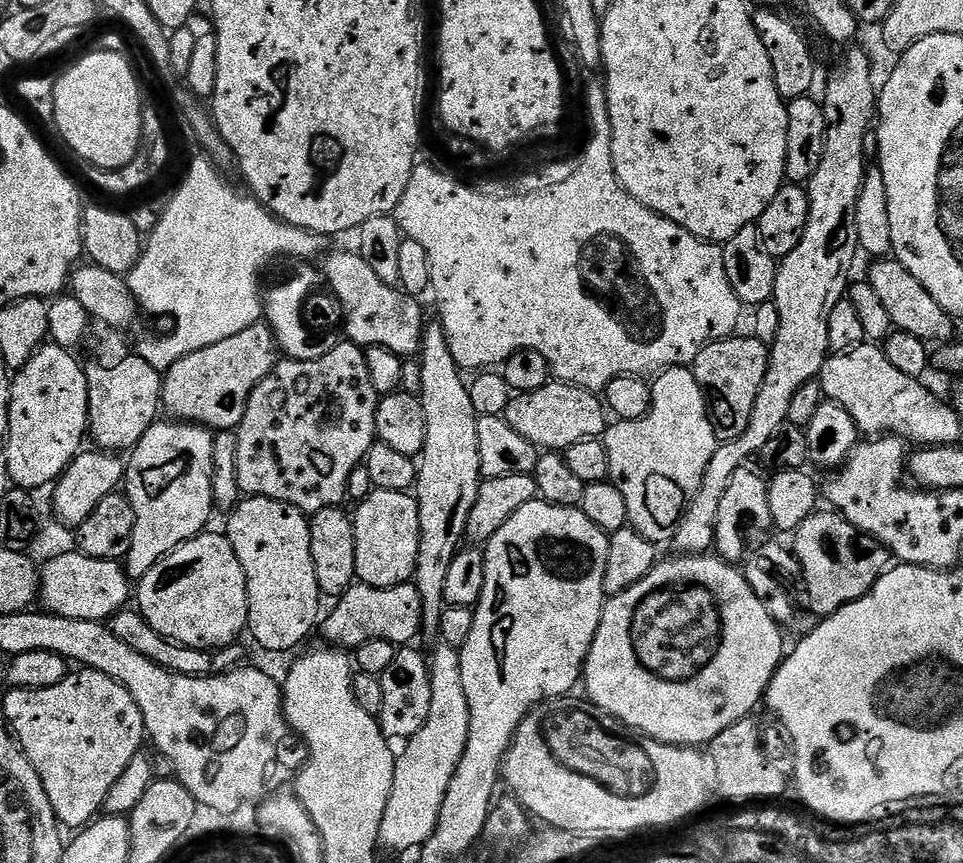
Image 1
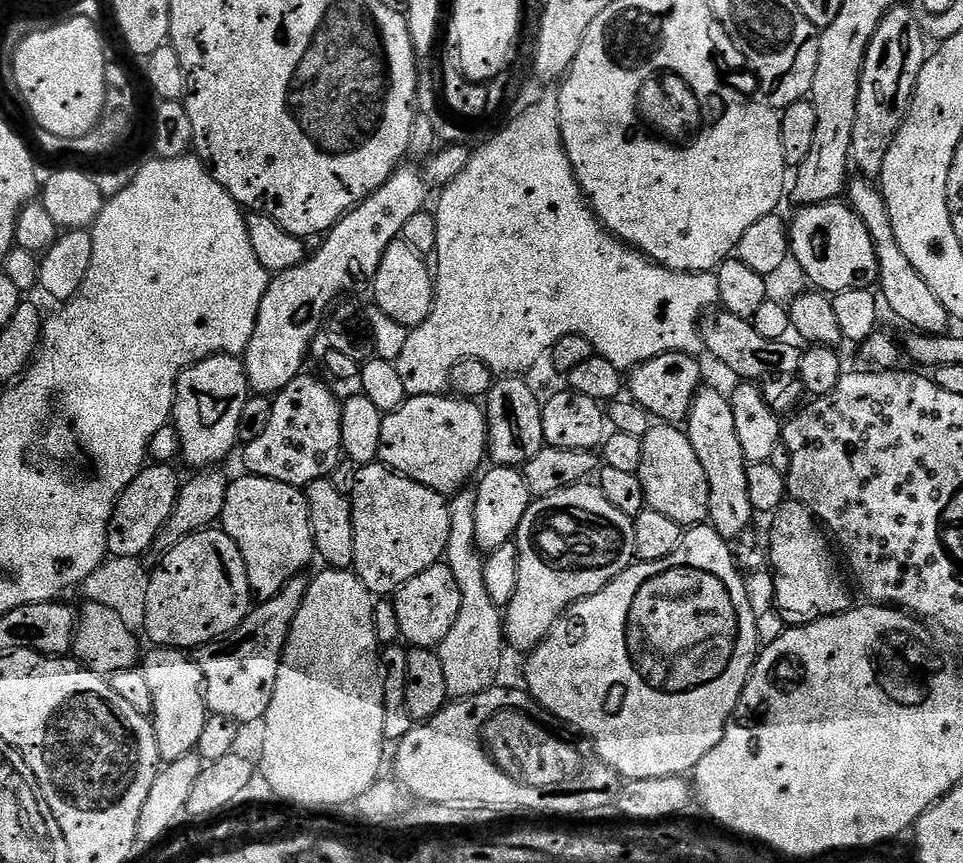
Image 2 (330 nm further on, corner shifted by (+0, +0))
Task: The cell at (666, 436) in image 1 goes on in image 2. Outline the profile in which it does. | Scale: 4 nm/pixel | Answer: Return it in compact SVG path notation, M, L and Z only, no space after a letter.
M660 422L649 428L642 439L642 466L638 475L645 505L658 510L658 514L666 514L666 518L674 518L682 526L705 523L709 519L710 486L706 482L706 470L702 470L702 462L698 462L698 454L690 446L687 431Z

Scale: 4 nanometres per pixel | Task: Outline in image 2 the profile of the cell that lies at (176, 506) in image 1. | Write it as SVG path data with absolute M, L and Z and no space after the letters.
M207 356L176 379L171 423L176 425L183 463L193 464L196 470L208 470L231 454L240 439L238 422L242 422L242 409L249 395L248 375L240 356Z

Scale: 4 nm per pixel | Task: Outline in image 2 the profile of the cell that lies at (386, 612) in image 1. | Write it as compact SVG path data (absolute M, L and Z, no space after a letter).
M441 562L422 570L410 582L406 582L401 588L394 593L394 603L398 610L398 626L400 635L412 648L431 648L439 649L440 643L450 634L454 622L458 622L458 610L462 610L462 590L458 590L458 581L455 580L454 574L450 574L447 563Z

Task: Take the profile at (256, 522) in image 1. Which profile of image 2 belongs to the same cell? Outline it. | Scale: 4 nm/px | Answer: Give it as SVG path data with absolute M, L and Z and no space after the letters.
M240 474L237 480L233 479L228 485L226 506L222 510L219 523L223 532L238 546L246 562L250 590L257 601L274 599L282 590L282 586L286 586L290 578L301 575L305 571L304 567L316 556L307 495L286 482L274 482L270 478Z

